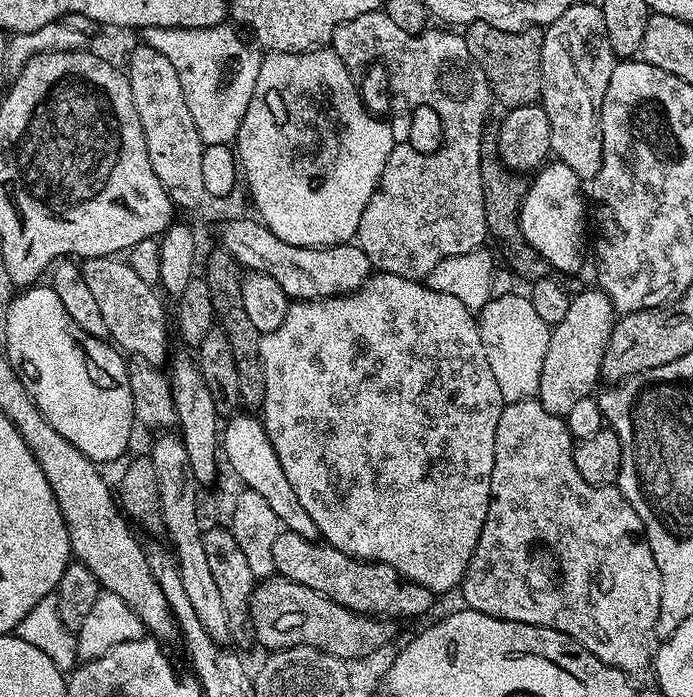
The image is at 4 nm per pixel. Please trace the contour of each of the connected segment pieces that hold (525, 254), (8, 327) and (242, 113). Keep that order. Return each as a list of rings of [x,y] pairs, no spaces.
[[[485,140],[488,143],[488,172],[484,172],[482,186],[484,187],[484,205],[486,206],[486,226],[489,237],[500,247],[500,256],[506,267],[521,281],[531,282],[541,280],[549,275],[550,267],[528,244],[520,229],[520,205],[524,200],[526,180],[505,166],[500,157],[496,140]]]
[[[50,286],[40,287],[25,287],[21,296],[9,302],[8,317],[4,320],[3,355],[8,357],[10,366],[20,375],[22,386],[26,386],[46,422],[50,422],[50,426],[54,426],[66,442],[78,446],[86,458],[105,466],[127,450],[132,440],[132,428],[136,424],[128,365],[125,357],[107,339],[99,340],[86,334],[86,330],[82,330],[82,326],[66,314],[66,306],[62,306],[58,294],[54,294]]]
[[[225,22],[209,28],[146,28],[142,32],[143,43],[158,50],[174,66],[178,82],[182,82],[186,106],[190,106],[194,126],[198,126],[198,134],[206,146],[231,145],[242,126],[242,118],[246,118],[250,98],[254,98],[254,82],[258,82],[262,56],[235,30],[231,23]]]

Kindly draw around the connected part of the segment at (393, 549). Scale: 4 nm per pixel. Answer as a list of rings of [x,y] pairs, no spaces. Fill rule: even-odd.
[[[377,271],[369,276],[368,281],[357,292],[349,292],[347,296],[327,296],[321,300],[297,300],[289,303],[286,318],[282,318],[282,326],[261,335],[260,353],[262,370],[266,374],[262,414],[276,416],[278,404],[286,404],[288,408],[292,408],[294,396],[290,390],[294,386],[300,388],[300,380],[306,380],[302,384],[306,384],[308,388],[312,388],[314,382],[328,382],[330,386],[352,386],[354,390],[360,390],[360,460],[350,462],[344,472],[344,482],[328,478],[326,484],[318,484],[314,476],[308,476],[308,472],[306,476],[302,472],[296,472],[298,466],[294,466],[294,472],[285,471],[303,509],[313,518],[319,535],[347,556],[355,556],[357,560],[367,560],[373,564],[388,564],[405,580],[426,586],[429,593],[459,589],[464,583],[464,575],[478,546],[482,526],[486,522],[490,506],[490,478],[494,470],[494,434],[498,434],[498,418],[505,405],[502,390],[498,390],[498,382],[494,379],[494,370],[490,370],[490,362],[486,362],[486,346],[482,346],[480,326],[473,312],[462,306],[458,298],[442,294],[428,287],[427,283]]]

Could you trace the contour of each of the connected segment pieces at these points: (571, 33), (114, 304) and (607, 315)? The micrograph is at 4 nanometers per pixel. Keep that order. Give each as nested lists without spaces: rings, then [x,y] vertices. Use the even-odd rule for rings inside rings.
[[[574,2],[553,24],[544,28],[540,100],[550,122],[551,155],[557,161],[570,166],[583,182],[592,181],[598,174],[598,170],[602,170],[600,111],[602,98],[606,98],[606,86],[610,86],[610,74],[618,63],[618,57],[612,52],[606,34],[603,10],[595,3],[592,5]]]
[[[99,256],[83,261],[80,264],[80,276],[86,278],[86,286],[98,302],[98,311],[106,321],[106,330],[111,343],[129,357],[145,360],[157,366],[163,365],[170,356],[170,353],[168,354],[170,316],[169,313],[168,316],[164,313],[164,304],[156,293],[157,289],[142,282],[142,278],[138,278],[138,274],[134,274],[129,265],[116,256]]]
[[[591,286],[585,292],[575,293],[572,296],[570,302],[570,310],[566,310],[566,318],[562,318],[562,322],[558,322],[553,328],[550,334],[550,346],[546,346],[546,362],[542,362],[542,378],[538,382],[538,399],[542,406],[546,406],[546,410],[550,410],[550,414],[555,416],[562,416],[567,418],[570,414],[570,410],[580,399],[592,396],[597,391],[596,383],[601,383],[602,369],[604,366],[604,355],[606,354],[606,346],[612,343],[612,328],[616,325],[618,319],[618,313],[616,307],[610,302],[610,298],[605,292],[601,292],[599,287]]]

